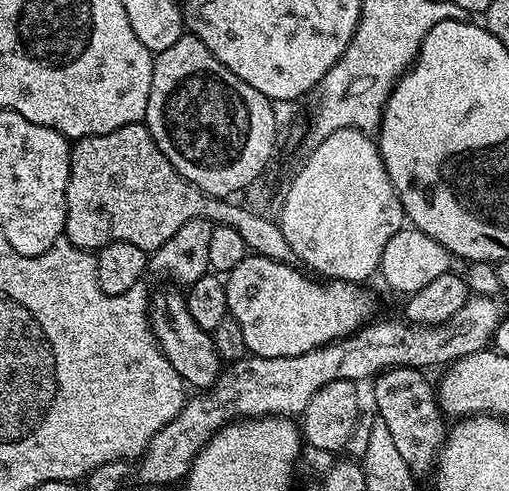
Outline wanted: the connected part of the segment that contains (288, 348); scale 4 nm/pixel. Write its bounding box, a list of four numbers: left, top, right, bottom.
[225,255,374,356]

